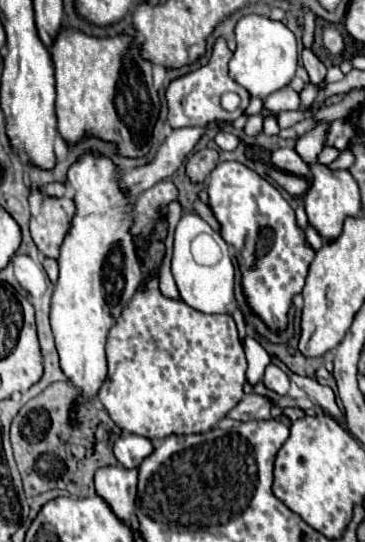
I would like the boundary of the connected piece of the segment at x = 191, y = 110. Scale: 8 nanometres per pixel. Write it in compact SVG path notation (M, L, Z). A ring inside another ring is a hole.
M216 40L214 44L214 50L212 50L212 58L206 66L170 82L168 90L166 90L166 100L168 100L168 124L172 128L184 128L184 126L198 126L198 128L206 128L210 122L218 122L218 120L224 120L224 122L230 122L238 116L242 116L242 112L246 110L248 102L250 102L250 94L240 86L236 84L230 76L228 76L228 62L232 58L232 52L228 50L226 46L226 40ZM224 92L236 92L240 98L242 98L242 104L234 110L234 112L226 112L222 110L220 106L220 96Z

